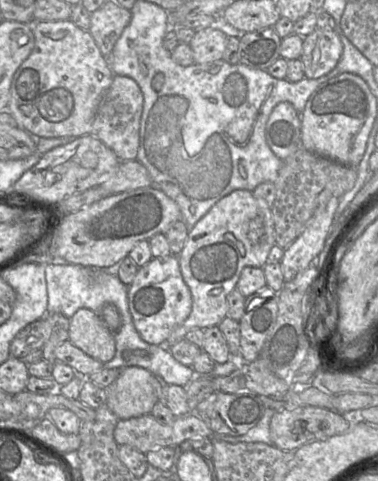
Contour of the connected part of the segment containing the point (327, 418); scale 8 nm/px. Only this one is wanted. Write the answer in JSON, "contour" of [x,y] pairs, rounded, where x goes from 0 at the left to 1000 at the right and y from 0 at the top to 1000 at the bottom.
{"contour":[[[810,844],[730,854],[714,877],[717,921],[741,936],[783,938],[831,917],[915,898],[926,875],[886,852]]]}

